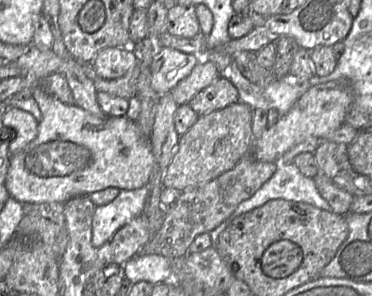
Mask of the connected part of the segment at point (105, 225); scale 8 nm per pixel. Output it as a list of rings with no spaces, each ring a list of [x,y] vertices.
[[[146,186],[121,190],[117,197],[108,204],[96,206],[92,218],[93,246],[102,246],[121,227],[141,215],[147,196]]]

